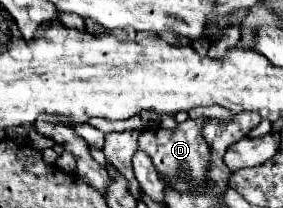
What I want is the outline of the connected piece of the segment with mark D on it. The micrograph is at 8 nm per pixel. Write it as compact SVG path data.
M203 118L199 120L185 120L177 124L175 130L165 130L165 128L151 128L145 130L139 136L139 148L147 152L161 176L161 180L177 190L193 190L205 186L205 174L209 168L209 158L211 158L211 148L207 146L203 134Z

